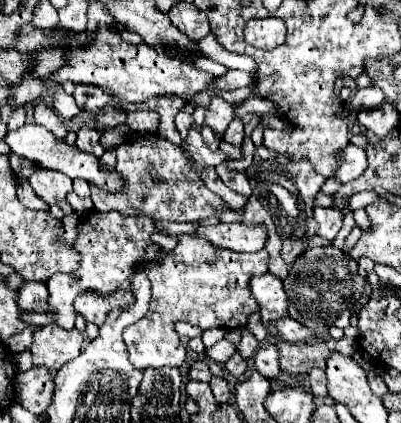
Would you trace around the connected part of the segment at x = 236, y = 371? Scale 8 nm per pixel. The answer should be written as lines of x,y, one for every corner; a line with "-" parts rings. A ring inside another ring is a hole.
234,354
222,368
224,368
226,374
230,374
230,376
234,376
234,378
240,378
240,376
246,372
246,360
244,360
242,356

